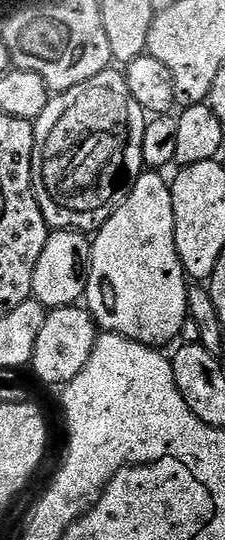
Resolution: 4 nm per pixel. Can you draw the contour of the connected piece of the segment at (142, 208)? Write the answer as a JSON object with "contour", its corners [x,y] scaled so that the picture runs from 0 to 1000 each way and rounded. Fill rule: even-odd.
{"contour":[[[671,315],[640,317],[618,335],[587,344],[582,357],[564,361],[564,369],[551,370],[547,378],[471,407],[453,420],[427,428],[409,443],[404,485],[391,496],[387,533],[373,541],[373,557],[391,578],[418,587],[427,602],[453,613],[516,622],[564,624],[582,631],[613,633],[613,637],[724,644],[733,637],[760,631],[773,635],[791,628],[804,604],[813,604],[818,596],[840,589],[831,576],[831,535],[840,531],[840,519],[813,496],[813,487],[800,485],[800,474],[782,467],[778,413],[769,411],[769,400],[742,400],[742,393],[769,393],[760,343],[738,331],[724,335],[707,326],[720,324],[693,322]]]}

